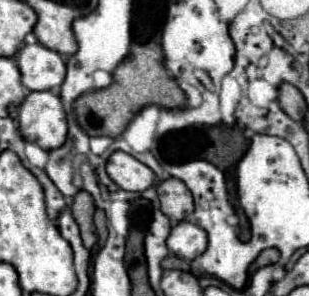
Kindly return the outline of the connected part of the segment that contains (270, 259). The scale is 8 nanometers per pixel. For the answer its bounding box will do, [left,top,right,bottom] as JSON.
[253,249,279,269]

